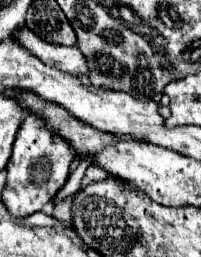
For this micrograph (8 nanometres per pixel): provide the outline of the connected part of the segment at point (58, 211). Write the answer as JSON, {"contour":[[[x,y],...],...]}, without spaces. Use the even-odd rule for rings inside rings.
{"contour":[[[71,197],[65,199],[65,201],[59,201],[59,203],[55,205],[55,209],[53,209],[53,217],[71,223]]]}

